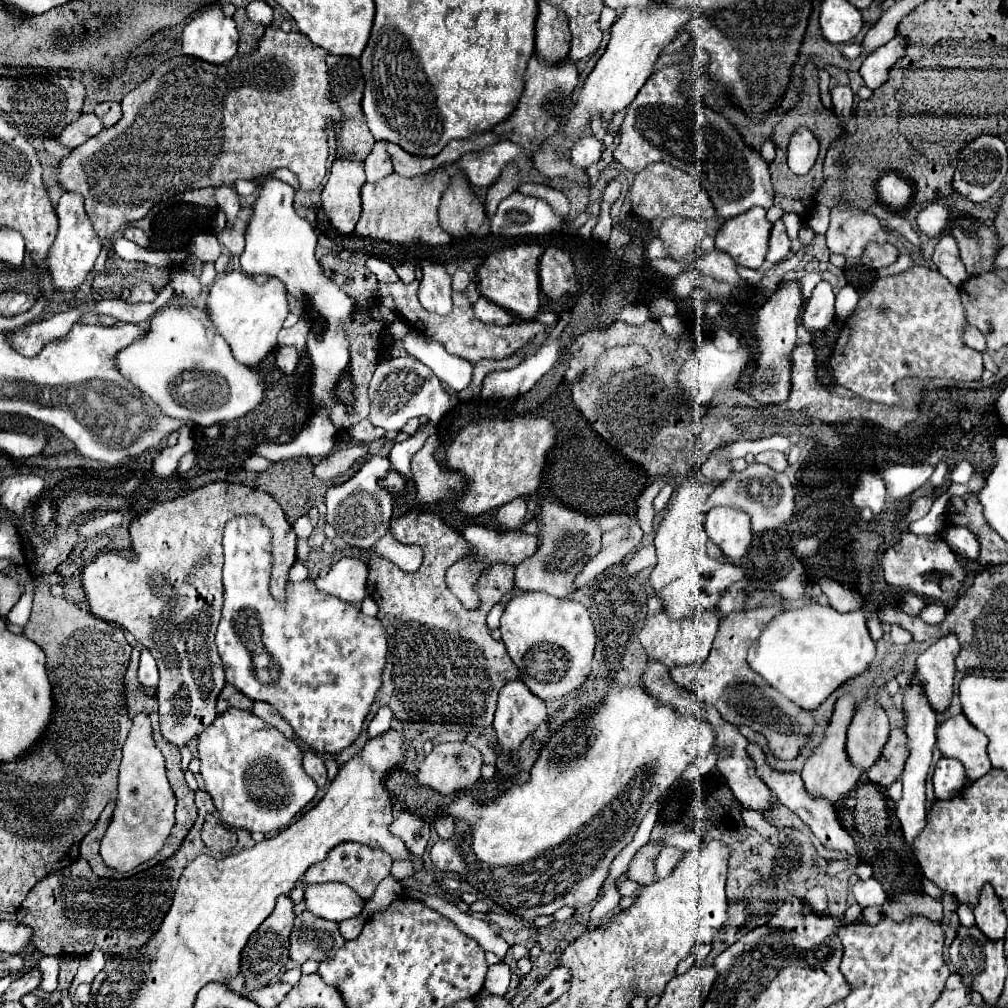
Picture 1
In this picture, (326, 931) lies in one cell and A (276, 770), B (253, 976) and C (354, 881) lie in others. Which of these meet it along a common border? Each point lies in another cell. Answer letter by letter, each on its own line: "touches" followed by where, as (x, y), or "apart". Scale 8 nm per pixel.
A: apart
B: touches (289, 939)
C: apart

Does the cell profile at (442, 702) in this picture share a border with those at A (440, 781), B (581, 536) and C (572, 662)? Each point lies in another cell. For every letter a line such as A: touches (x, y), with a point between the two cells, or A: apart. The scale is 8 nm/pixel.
A: apart
B: touches (513, 576)
C: touches (510, 657)

